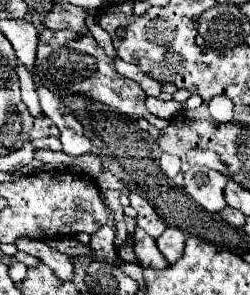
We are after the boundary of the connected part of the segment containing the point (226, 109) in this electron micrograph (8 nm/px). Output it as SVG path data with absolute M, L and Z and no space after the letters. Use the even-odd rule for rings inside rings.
M214 97L210 103L208 103L208 109L212 113L212 117L216 121L230 121L232 119L232 113L234 113L234 105L228 97Z

